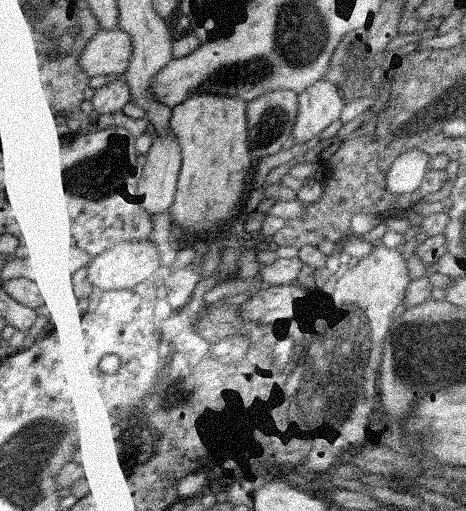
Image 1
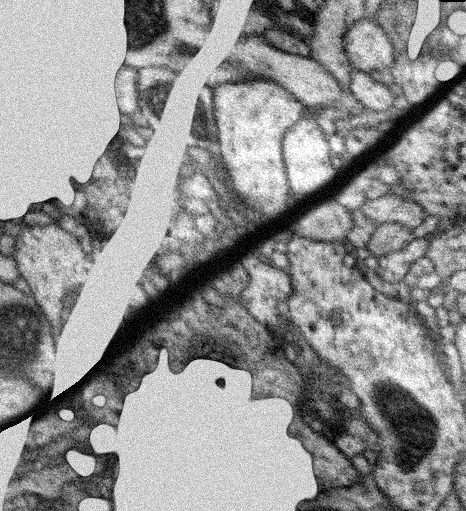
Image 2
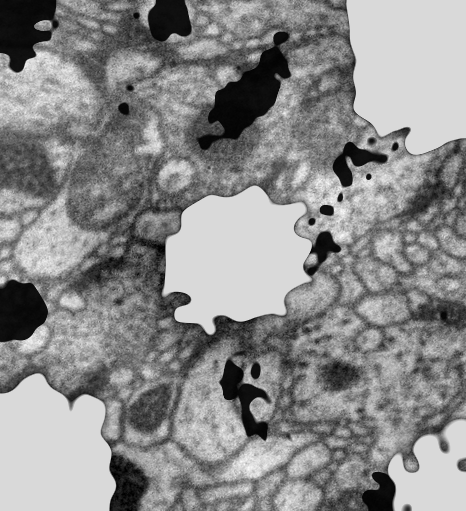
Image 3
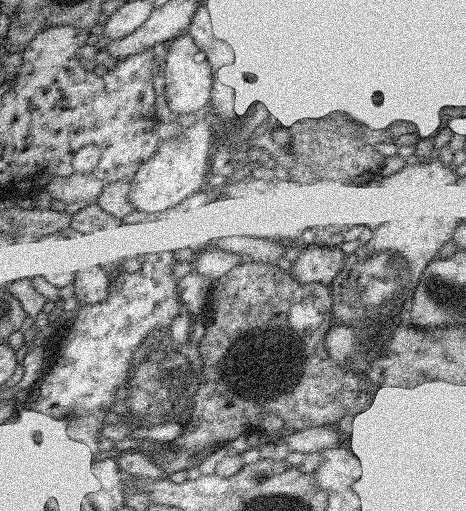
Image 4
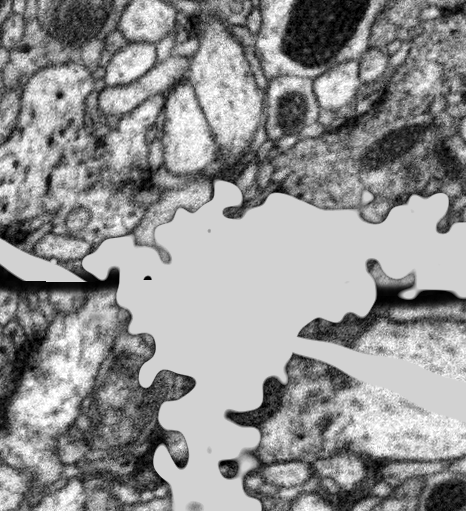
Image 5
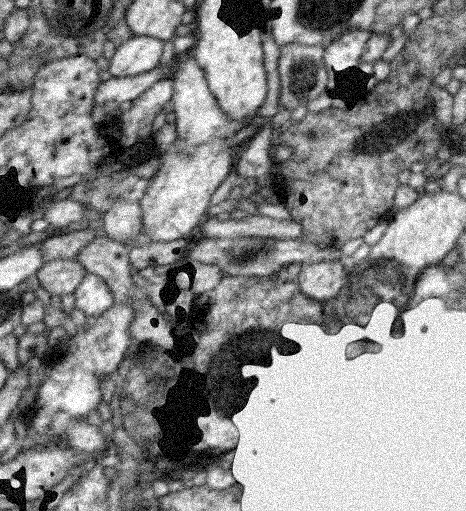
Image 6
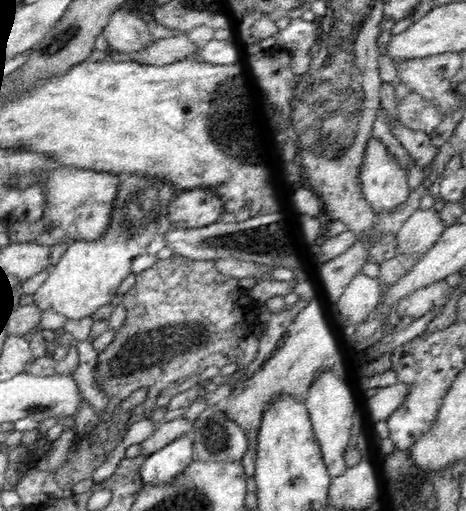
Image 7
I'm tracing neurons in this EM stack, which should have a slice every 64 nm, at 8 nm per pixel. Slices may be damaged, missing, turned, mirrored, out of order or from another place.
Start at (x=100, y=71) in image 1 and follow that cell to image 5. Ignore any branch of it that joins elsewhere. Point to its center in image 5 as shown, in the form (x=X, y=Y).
(x=149, y=19)

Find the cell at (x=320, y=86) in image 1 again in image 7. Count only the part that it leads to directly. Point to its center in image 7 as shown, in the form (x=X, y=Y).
(x=161, y=466)

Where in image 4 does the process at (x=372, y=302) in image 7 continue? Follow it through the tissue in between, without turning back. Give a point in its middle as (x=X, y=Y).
(x=114, y=201)

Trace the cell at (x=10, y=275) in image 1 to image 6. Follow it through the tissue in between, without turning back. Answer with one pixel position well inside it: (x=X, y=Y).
(x=63, y=214)

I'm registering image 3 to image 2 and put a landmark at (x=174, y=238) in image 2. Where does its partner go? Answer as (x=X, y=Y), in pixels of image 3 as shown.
(x=135, y=291)

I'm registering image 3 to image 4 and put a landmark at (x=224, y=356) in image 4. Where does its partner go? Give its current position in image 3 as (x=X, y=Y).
(x=261, y=148)

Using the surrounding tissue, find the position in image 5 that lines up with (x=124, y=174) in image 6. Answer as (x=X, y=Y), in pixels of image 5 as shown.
(x=112, y=204)

